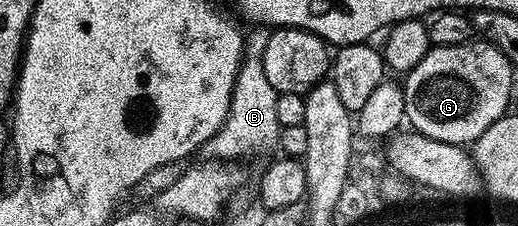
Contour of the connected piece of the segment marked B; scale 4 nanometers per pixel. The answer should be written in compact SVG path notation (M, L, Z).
M254 24L246 31L244 54L240 72L236 76L235 90L232 92L229 114L223 126L201 149L206 159L237 162L253 155L261 146L275 148L278 145L281 127L276 117L276 103L279 93L268 81L266 67L263 66L263 53L267 50L272 32L267 24Z

